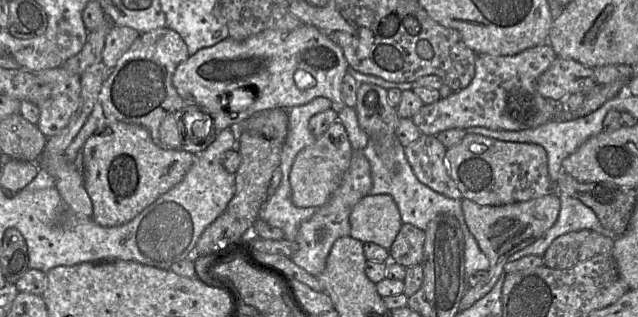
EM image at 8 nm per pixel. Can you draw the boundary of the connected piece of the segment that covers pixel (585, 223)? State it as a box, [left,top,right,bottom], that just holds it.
[508,192,619,262]

